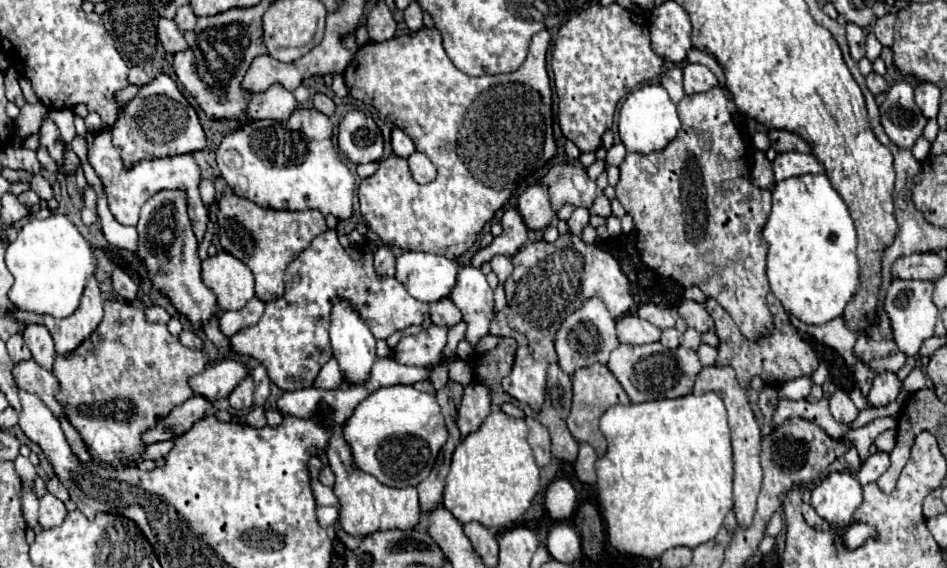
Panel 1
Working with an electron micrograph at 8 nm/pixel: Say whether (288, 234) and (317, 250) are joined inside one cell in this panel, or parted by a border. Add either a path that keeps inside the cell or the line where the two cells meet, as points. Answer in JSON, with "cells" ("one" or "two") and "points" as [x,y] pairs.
{"cells":"two","points":[[283,294],[285,291],[283,278],[286,267],[296,258],[296,255],[299,255],[310,245],[312,239],[325,233],[329,228]]}

